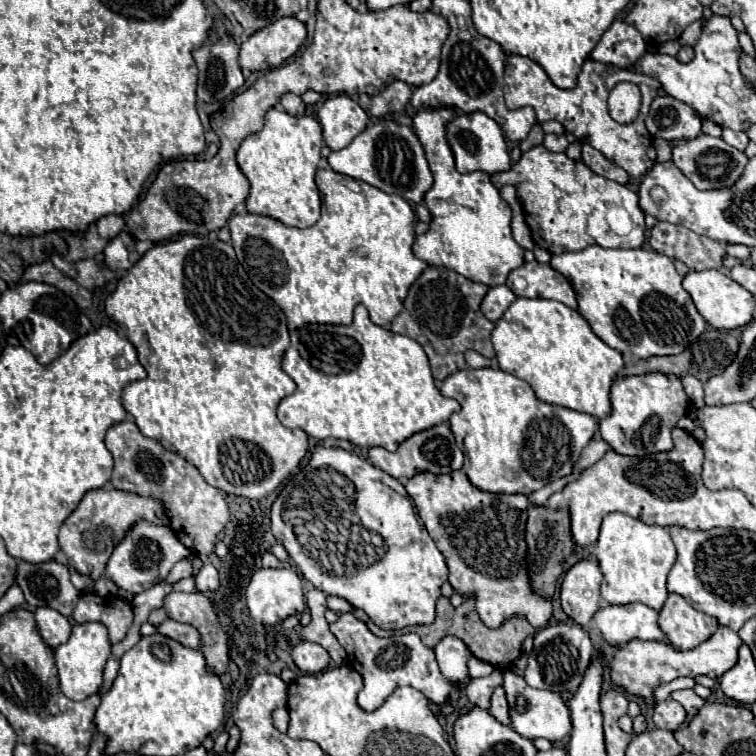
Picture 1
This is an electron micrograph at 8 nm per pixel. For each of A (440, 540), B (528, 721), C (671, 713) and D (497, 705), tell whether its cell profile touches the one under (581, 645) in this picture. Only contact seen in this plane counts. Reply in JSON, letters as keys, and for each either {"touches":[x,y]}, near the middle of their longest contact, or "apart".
{"A":{"touches":[544,627]},"B":{"touches":[541,689]},"C":"apart","D":"apart"}

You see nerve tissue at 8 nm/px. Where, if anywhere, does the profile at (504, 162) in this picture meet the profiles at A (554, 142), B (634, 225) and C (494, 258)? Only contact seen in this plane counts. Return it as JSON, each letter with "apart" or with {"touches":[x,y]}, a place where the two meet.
{"A":"apart","B":{"touches":[504,171]},"C":{"touches":[454,157]}}

